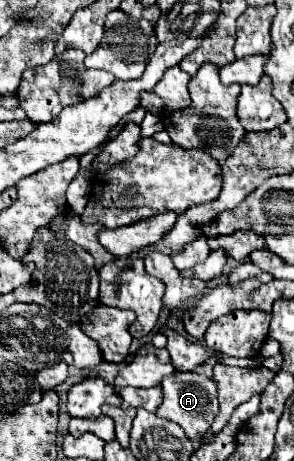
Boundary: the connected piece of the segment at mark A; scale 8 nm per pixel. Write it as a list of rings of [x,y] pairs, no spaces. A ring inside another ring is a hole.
[[[176,371],[170,377],[164,377],[160,387],[164,391],[164,401],[156,409],[156,415],[178,423],[184,429],[184,433],[188,435],[188,439],[198,445],[200,439],[202,439],[202,435],[210,429],[214,417],[218,415],[216,383],[212,379],[208,379],[206,375],[198,375],[198,373],[178,373]]]

